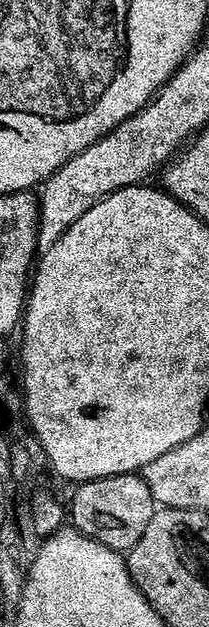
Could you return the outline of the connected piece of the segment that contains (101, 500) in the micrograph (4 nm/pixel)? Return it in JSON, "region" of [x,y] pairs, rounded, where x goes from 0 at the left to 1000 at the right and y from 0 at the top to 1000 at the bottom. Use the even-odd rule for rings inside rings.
{"region":[[[675,756],[541,758],[421,764],[368,772],[373,777],[325,796],[325,828],[349,845],[478,863],[478,869],[517,869],[517,876],[579,879],[622,877],[689,850],[708,831],[727,831],[746,804],[708,780],[694,762]]]}

